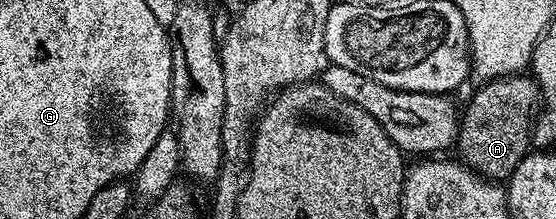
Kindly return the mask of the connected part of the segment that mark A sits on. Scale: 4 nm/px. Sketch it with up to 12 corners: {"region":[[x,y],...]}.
{"region":[[483,83],[461,113],[461,163],[509,181],[532,148],[540,89]]}

